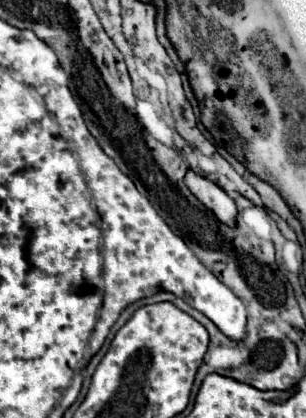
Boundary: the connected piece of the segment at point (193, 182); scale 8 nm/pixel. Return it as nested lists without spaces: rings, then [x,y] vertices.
[[[191,170],[185,176],[185,184],[219,218],[219,222],[223,222],[229,228],[235,228],[235,224],[237,224],[237,204],[235,204],[233,198],[229,198],[217,184],[213,184],[211,180],[207,180],[203,176],[197,176]]]

